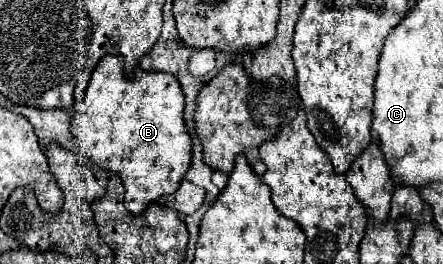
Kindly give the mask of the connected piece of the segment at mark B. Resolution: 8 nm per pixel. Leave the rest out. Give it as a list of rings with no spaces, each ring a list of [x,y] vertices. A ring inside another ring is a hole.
[[[106,55],[92,73],[84,101],[76,103],[74,110],[74,119],[70,125],[72,139],[76,141],[84,157],[122,179],[126,187],[126,209],[132,211],[132,215],[140,215],[158,197],[170,195],[178,189],[190,167],[190,135],[182,119],[184,93],[180,89],[180,83],[170,73],[146,73],[138,67],[128,77],[124,73],[122,57]]]

